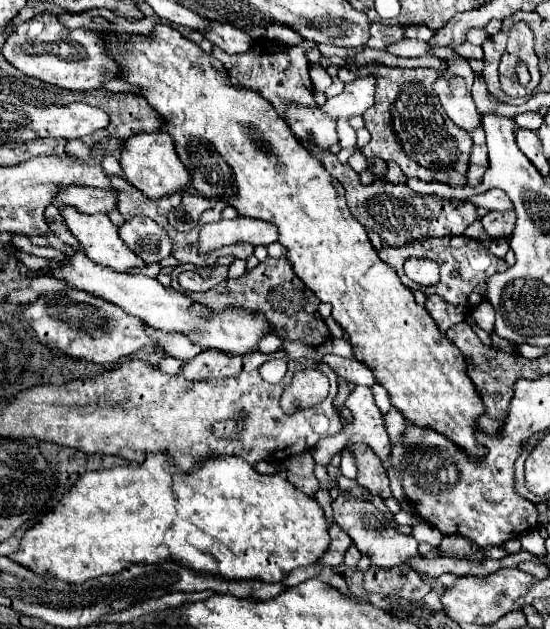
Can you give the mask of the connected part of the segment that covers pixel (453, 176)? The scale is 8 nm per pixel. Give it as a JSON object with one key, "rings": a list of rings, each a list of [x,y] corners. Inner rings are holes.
{"rings":[[[366,65],[356,73],[346,67],[338,69],[340,81],[354,81],[362,73],[378,73],[376,99],[370,109],[362,115],[366,129],[372,139],[360,151],[370,157],[380,157],[384,161],[394,161],[402,167],[406,177],[416,177],[420,181],[440,181],[452,187],[464,187],[464,175],[468,169],[468,157],[472,151],[472,137],[458,129],[440,105],[434,91],[434,81],[440,77],[436,69],[402,69],[384,65]]]}

